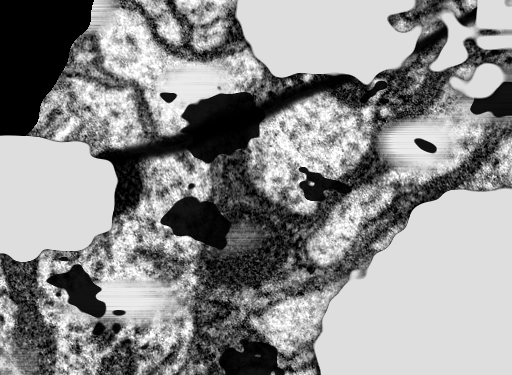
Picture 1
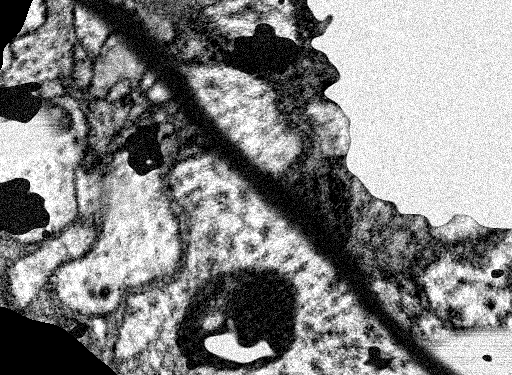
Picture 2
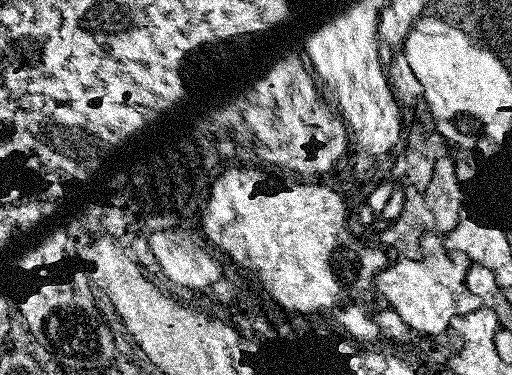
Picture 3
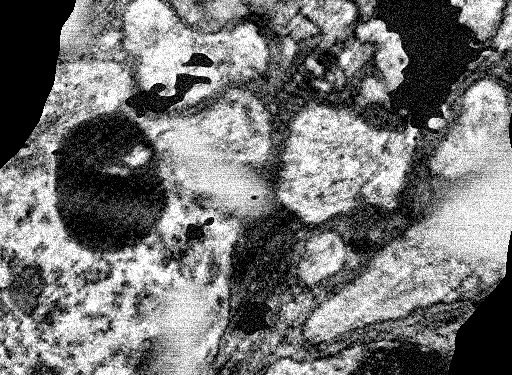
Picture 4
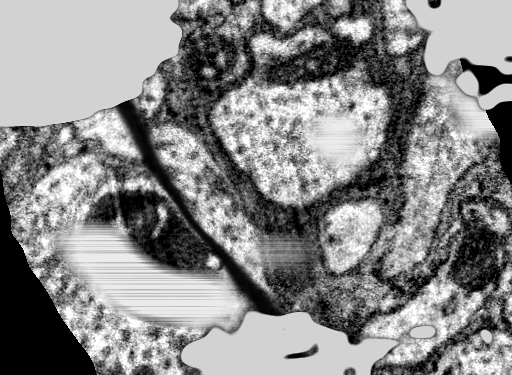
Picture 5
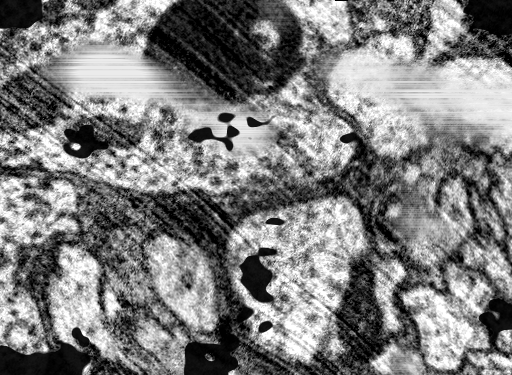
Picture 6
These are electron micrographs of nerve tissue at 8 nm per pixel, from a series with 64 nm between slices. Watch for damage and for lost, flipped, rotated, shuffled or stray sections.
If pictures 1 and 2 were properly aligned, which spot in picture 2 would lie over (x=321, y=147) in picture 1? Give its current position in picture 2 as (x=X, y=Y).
(x=233, y=125)

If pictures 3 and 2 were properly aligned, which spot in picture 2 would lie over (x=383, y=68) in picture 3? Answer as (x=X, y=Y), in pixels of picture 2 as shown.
(x=105, y=202)

